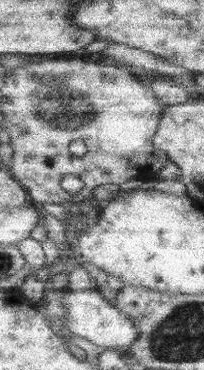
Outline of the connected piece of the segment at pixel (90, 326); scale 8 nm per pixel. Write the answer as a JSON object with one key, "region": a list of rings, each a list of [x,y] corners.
{"region":[[[66,289],[66,295],[61,300],[68,309],[64,316],[62,332],[76,335],[91,341],[95,345],[126,351],[135,345],[139,339],[140,331],[135,322],[121,309],[107,301],[98,289],[85,291],[72,291]]]}

